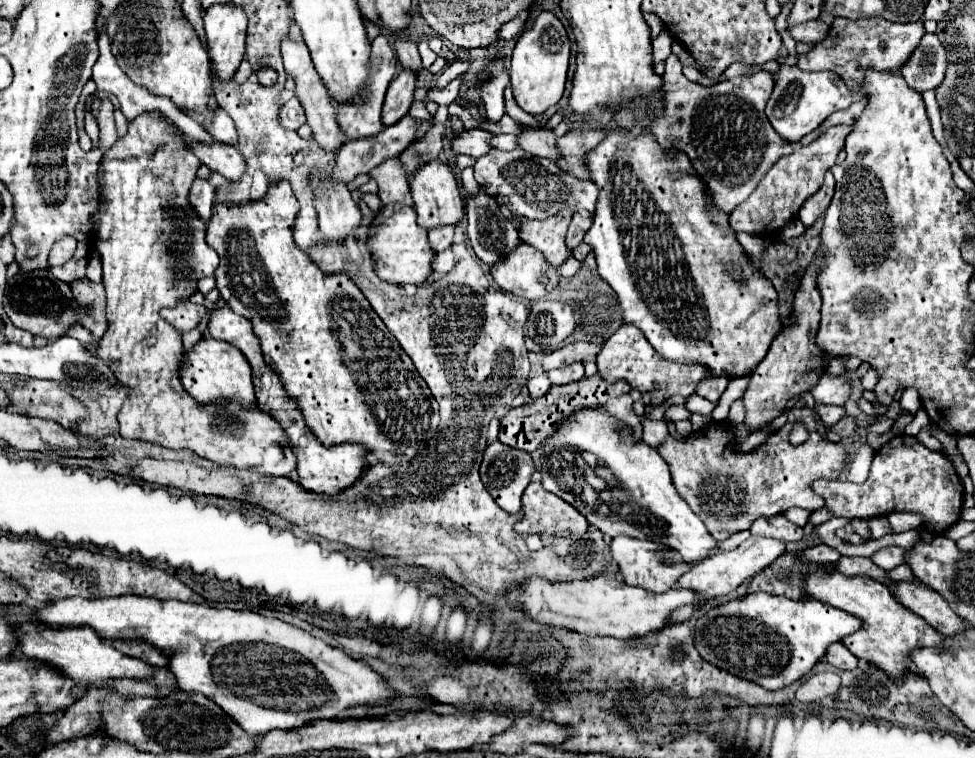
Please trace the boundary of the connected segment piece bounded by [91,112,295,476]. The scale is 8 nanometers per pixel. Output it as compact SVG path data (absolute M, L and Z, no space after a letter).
M145 112L141 116L137 116L131 124L129 124L129 130L123 138L119 138L115 142L115 146L111 150L107 150L107 154L103 156L101 164L99 164L99 186L101 186L101 194L103 194L103 200L101 200L101 206L99 206L99 212L91 218L93 220L93 226L95 226L95 236L97 236L97 250L101 254L101 262L103 262L103 286L105 286L105 294L107 294L107 332L103 334L101 342L99 342L99 348L97 348L97 358L103 358L109 362L111 370L115 372L115 378L127 388L127 400L123 402L123 408L119 410L117 414L117 420L119 420L119 428L121 428L121 436L123 438L137 438L137 440L147 440L147 442L155 442L155 444L161 444L165 448L173 448L173 450L193 450L197 452L201 458L207 458L215 464L229 464L229 466L235 466L239 470L255 470L255 472L261 472L261 474L269 474L269 476L287 476L291 470L295 470L295 454L291 452L289 446L285 446L281 440L287 440L287 434L285 430L281 428L281 424L271 418L271 414L265 414L263 410L259 410L257 406L251 410L251 408L243 408L241 400L239 398L219 398L215 402L209 402L209 404L199 404L195 398L191 398L181 380L179 380L179 362L181 362L181 356L183 356L183 344L181 344L181 334L171 328L169 322L165 322L161 318L161 308L173 308L179 300L189 300L189 296L197 290L197 280L199 278L205 278L205 276L213 276L213 272L217 270L219 266L219 256L217 252L207 246L205 242L205 224L199 220L199 216L195 214L195 210L191 210L189 206L189 188L191 188L191 182L195 180L195 172L199 168L199 158L189 150L189 148L183 148L181 144L181 138L173 134L171 126L165 122L165 116L161 112Z

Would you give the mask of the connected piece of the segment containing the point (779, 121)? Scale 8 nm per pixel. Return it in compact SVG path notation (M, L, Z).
M781 64L779 76L775 76L775 88L767 102L765 114L773 128L789 142L799 142L809 132L817 130L833 112L851 106L853 94L845 82L833 72L803 72L797 66Z

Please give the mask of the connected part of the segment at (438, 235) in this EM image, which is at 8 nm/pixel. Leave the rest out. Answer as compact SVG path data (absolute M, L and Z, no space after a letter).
M443 226L439 230L429 230L429 244L433 252L443 252L451 246L453 238L453 226Z

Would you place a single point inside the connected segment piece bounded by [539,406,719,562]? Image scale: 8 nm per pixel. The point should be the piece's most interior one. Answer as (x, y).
(638, 500)

